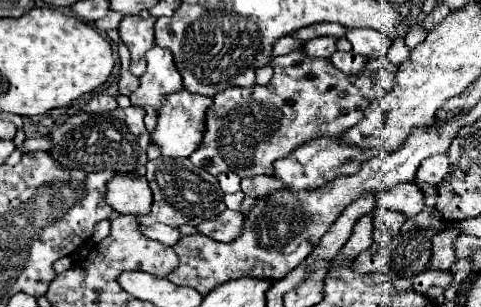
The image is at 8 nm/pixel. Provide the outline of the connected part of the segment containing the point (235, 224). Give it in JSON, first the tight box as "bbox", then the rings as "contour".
{"bbox":[197,209,243,243],"contour":[[[225,209],[217,219],[197,225],[197,233],[205,235],[205,237],[211,237],[215,241],[227,243],[227,241],[239,237],[241,225],[243,225],[243,215],[239,211]]]}

